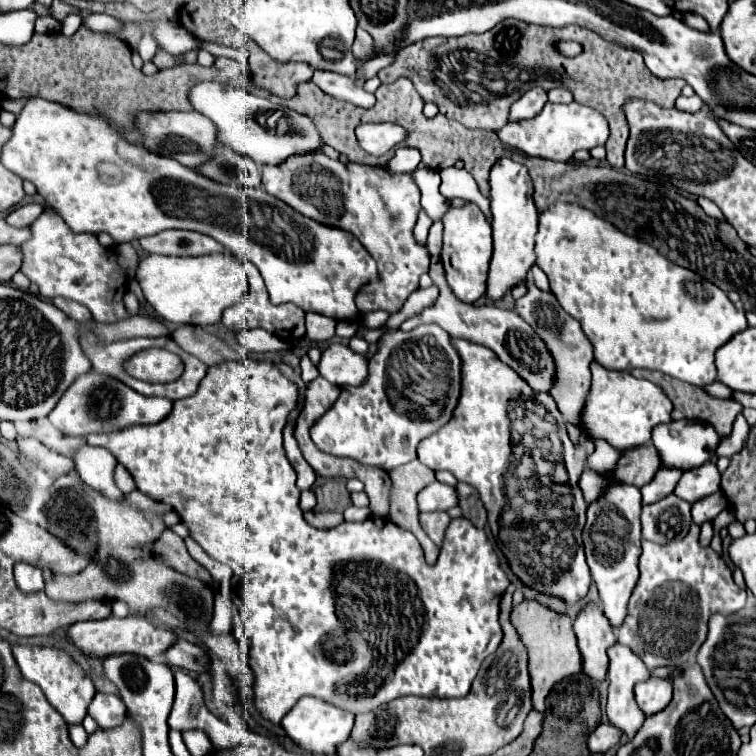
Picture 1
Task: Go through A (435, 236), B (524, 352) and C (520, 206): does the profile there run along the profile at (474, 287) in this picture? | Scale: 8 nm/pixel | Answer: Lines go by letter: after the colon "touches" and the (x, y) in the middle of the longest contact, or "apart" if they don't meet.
A: touches (442, 237)
B: touches (449, 286)
C: touches (490, 259)

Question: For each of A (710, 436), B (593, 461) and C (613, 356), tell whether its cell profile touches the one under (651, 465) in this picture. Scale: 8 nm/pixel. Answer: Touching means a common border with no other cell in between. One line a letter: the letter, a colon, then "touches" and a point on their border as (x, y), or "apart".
A: touches (658, 453)
B: touches (618, 463)
C: apart

